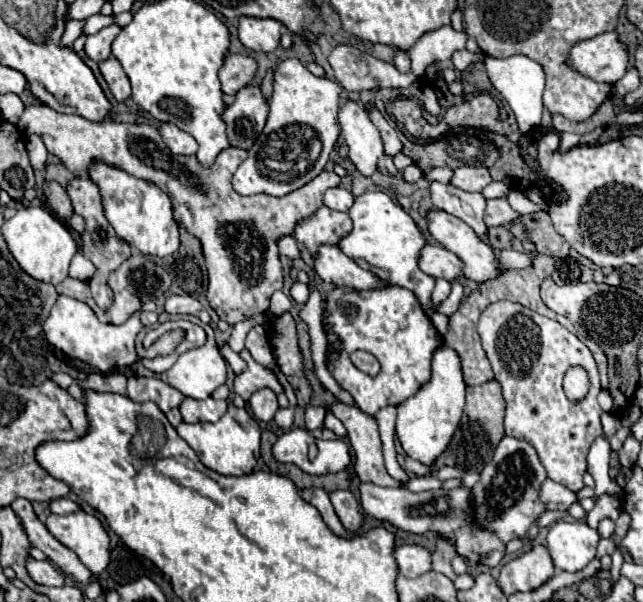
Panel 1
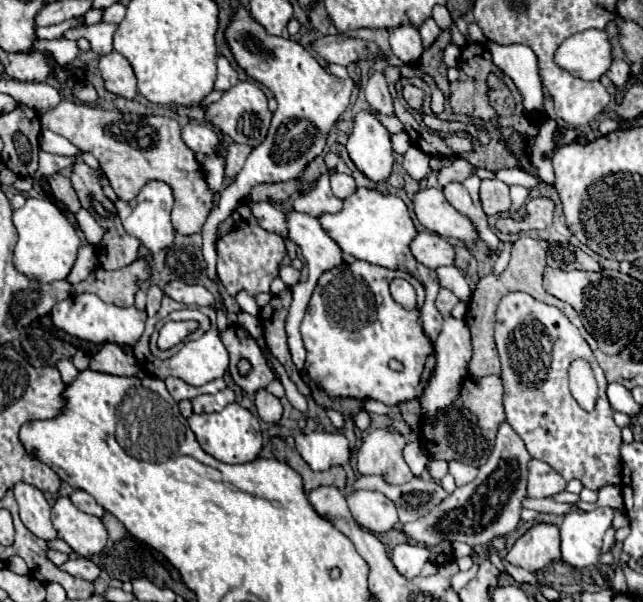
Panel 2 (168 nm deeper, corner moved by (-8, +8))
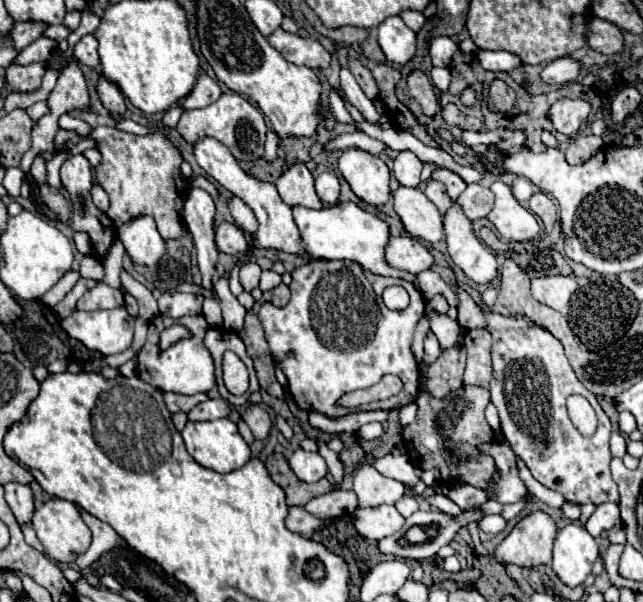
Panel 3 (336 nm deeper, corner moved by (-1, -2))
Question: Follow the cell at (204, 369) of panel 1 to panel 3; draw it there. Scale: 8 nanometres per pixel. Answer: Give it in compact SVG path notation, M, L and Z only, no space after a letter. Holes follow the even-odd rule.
M157 316L155 320L151 320L147 342L141 348L141 352L137 354L137 376L143 382L147 382L163 392L177 392L177 394L209 392L215 386L215 364L213 364L213 356L209 354L209 350L203 344L203 336L205 336L207 328L209 328L209 324L203 316L185 316L181 320L169 320L167 316ZM155 322L181 322L193 332L193 338L181 340L181 342L173 344L169 350L159 352L155 346Z

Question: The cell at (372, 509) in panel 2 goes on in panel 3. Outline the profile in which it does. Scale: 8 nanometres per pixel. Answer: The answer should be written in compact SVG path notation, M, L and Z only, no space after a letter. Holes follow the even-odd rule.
M395 506L357 508L353 514L353 524L363 538L379 542L381 538L395 534L405 524L405 518L401 518Z

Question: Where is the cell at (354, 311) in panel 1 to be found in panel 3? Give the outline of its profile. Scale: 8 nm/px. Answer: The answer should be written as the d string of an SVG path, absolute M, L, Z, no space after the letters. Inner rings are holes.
M311 260L291 276L289 304L275 308L265 302L259 310L259 318L273 360L275 364L281 364L289 380L289 392L299 408L339 418L353 410L393 410L413 402L421 390L421 370L411 352L413 330L425 308L421 292L405 280L367 274L361 266L349 260ZM391 284L399 284L409 292L411 304L407 310L393 312L383 306L381 292ZM287 352L291 352L291 356L287 356ZM385 374L397 374L403 380L401 394L357 408L337 406L337 400L341 400L343 394L369 388Z

